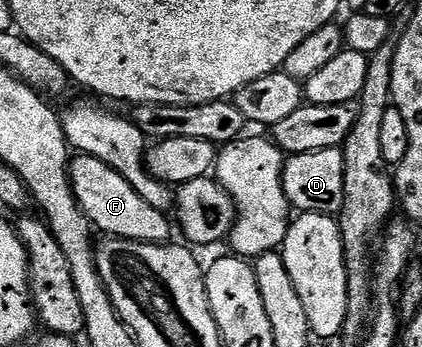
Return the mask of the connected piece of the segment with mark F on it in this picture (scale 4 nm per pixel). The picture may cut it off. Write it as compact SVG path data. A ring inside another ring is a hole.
M83 154L71 162L69 169L76 201L91 224L103 231L103 236L138 239L142 243L165 243L171 238L170 223L166 220L169 218L163 212L152 209L152 205L148 205L148 201L144 201L144 197L140 197L140 193L136 193L136 189L132 189L120 173L116 173L116 169L96 157Z

